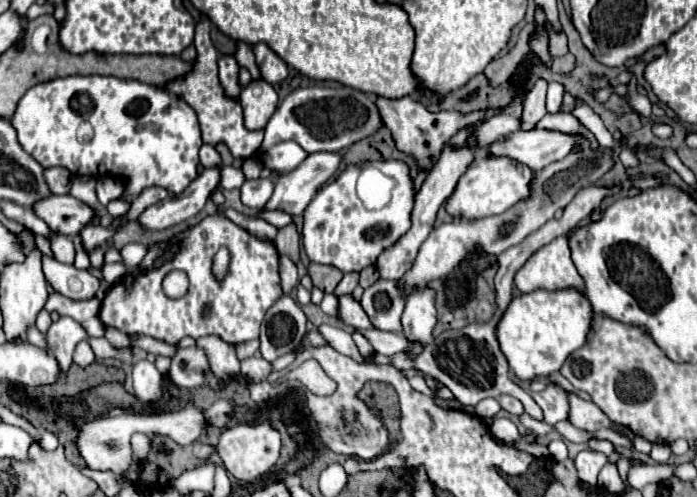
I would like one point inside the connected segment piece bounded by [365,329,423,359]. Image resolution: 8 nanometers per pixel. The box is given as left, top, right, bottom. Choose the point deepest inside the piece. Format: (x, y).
(384, 343)

